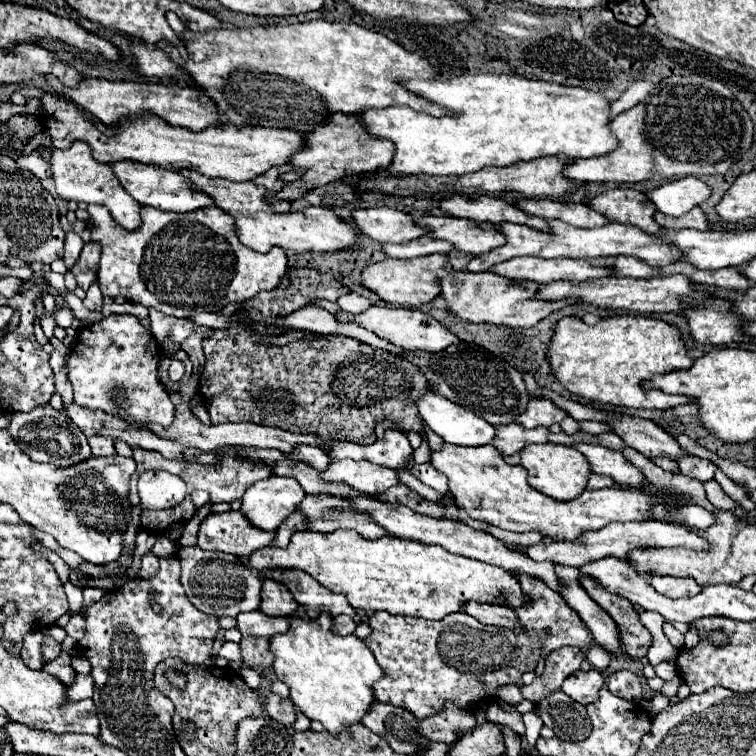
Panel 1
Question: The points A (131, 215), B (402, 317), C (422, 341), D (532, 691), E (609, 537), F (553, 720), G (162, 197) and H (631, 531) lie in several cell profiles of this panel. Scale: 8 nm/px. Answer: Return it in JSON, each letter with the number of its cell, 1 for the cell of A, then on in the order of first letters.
{"A":1,"B":2,"C":2,"D":3,"E":4,"F":5,"G":6,"H":4}

